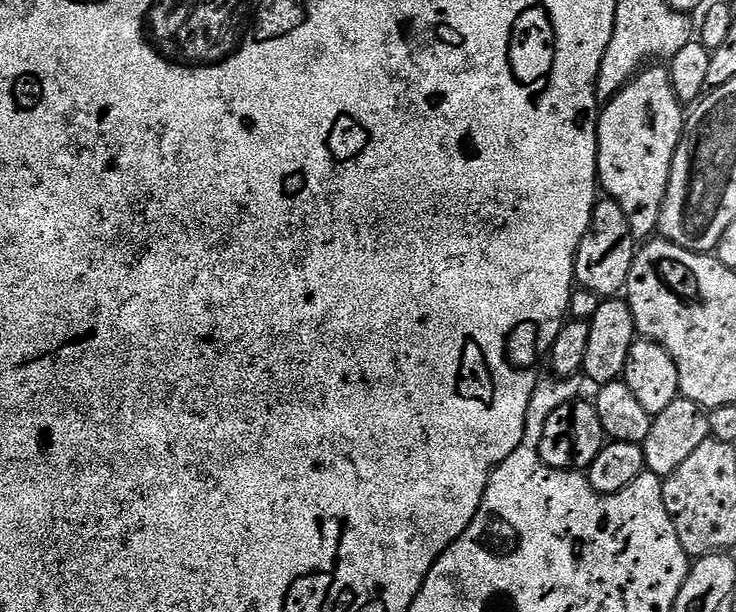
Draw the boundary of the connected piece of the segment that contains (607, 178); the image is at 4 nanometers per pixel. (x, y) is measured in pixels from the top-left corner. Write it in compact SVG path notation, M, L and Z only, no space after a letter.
M648 66L636 73L611 100L603 105L596 121L596 174L607 199L622 206L628 227L637 237L648 238L660 227L660 215L670 182L670 170L676 148L684 135L685 109L674 94L667 67Z

